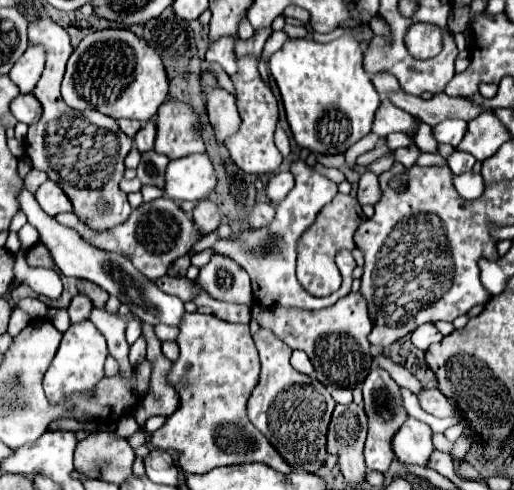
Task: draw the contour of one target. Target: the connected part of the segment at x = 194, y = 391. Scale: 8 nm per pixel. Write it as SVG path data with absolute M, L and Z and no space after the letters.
M185 312L177 328L179 328L179 336L175 342L179 344L181 352L179 358L171 362L169 384L179 394L179 408L169 416L169 422L165 422L157 432L151 434L153 448L177 452L179 454L177 466L183 472L191 472L191 474L205 474L219 466L233 466L245 462L261 462L283 474L289 474L291 466L269 444L269 440L249 422L247 416L247 400L257 384L257 374L261 368L257 348L249 334L249 324L229 324L211 314Z

